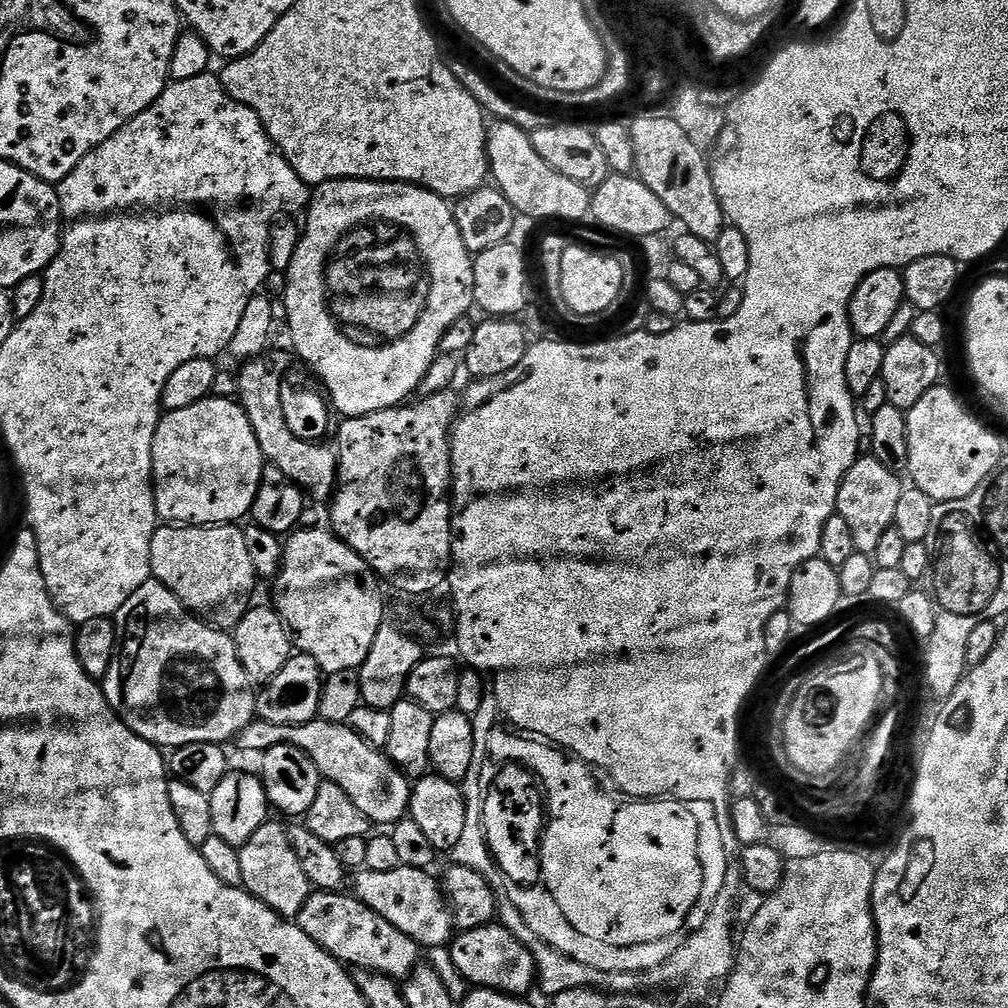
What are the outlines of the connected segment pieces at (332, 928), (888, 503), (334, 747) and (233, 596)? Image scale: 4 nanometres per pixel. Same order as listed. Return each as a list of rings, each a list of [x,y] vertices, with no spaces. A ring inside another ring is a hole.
[[[313,891],[312,895],[308,897],[306,906],[302,906],[300,911],[298,917],[300,929],[319,948],[326,949],[341,964],[352,968],[368,968],[372,973],[382,972],[397,982],[403,981],[413,972],[417,964],[421,963],[422,949],[420,945],[414,942],[414,938],[402,934],[402,930],[398,930],[398,926],[390,926],[390,922],[386,922],[386,918],[379,916],[373,908],[366,907],[361,900],[356,899],[355,895],[344,895],[340,892]]]
[[[870,454],[861,455],[855,460],[842,478],[838,490],[836,515],[847,522],[857,552],[875,557],[882,534],[893,528],[898,500],[902,498],[906,489],[903,483],[900,484],[900,480],[901,477],[897,473],[886,470],[886,466],[882,466],[882,462],[878,462]]]
[[[259,718],[251,720],[237,734],[234,747],[240,752],[262,754],[279,744],[298,746],[318,766],[321,777],[334,786],[342,786],[350,802],[362,810],[364,817],[373,825],[391,826],[408,816],[408,803],[412,797],[412,784],[381,749],[371,748],[355,730],[347,724],[331,724],[322,719],[311,720],[305,724],[282,726]]]
[[[236,524],[157,527],[150,542],[150,566],[154,579],[169,588],[189,612],[221,630],[235,629],[238,621],[248,613],[249,608],[253,607],[252,591],[258,584],[258,577],[250,560],[244,528]]]

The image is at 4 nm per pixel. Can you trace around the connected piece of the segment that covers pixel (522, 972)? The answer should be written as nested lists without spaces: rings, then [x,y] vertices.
[[[500,922],[483,924],[469,932],[461,931],[451,941],[451,948],[452,964],[462,979],[469,980],[469,985],[524,998],[537,983],[535,957],[526,945],[514,936],[512,928],[503,928]]]

